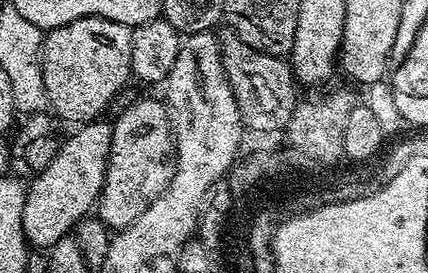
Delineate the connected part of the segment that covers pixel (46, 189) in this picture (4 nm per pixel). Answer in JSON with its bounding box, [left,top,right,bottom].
[22,120,112,251]

